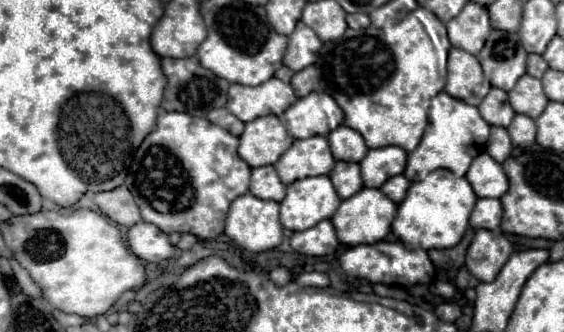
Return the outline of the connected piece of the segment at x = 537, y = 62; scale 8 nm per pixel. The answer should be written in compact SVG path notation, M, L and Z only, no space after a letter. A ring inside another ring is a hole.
M528 55L528 73L536 79L540 79L544 75L544 71L548 69L548 63L542 59L542 55Z

